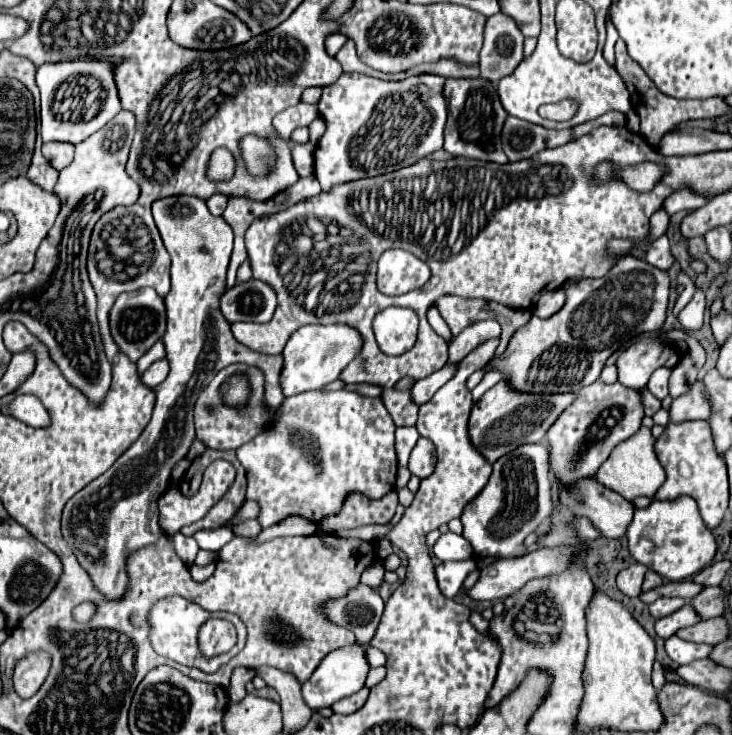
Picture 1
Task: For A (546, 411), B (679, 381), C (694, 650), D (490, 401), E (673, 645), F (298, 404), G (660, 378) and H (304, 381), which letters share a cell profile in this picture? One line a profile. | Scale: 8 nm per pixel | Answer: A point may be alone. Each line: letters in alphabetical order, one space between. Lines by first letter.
A D
B
C E
F
G
H

